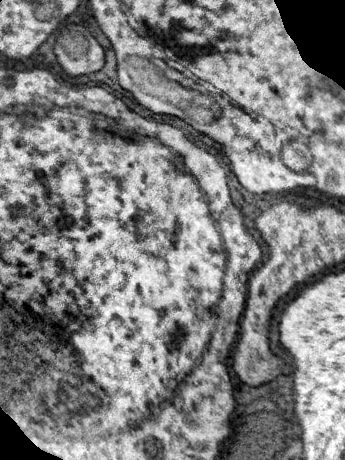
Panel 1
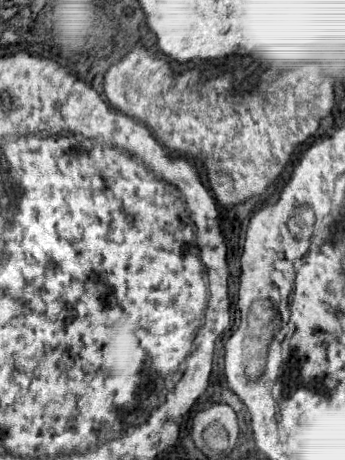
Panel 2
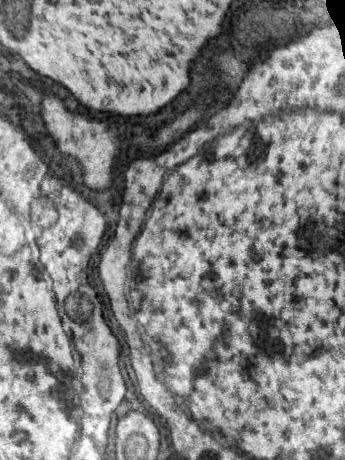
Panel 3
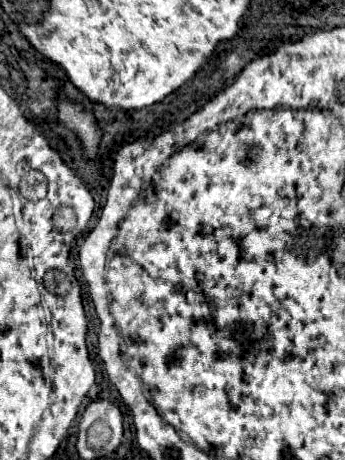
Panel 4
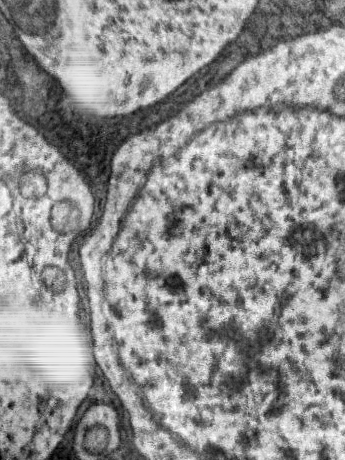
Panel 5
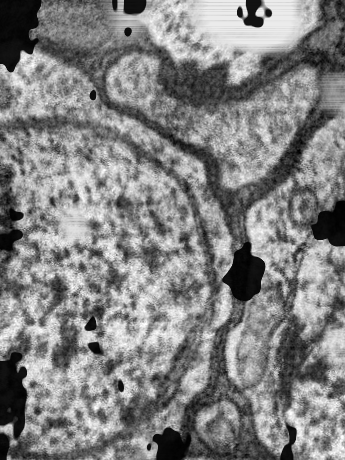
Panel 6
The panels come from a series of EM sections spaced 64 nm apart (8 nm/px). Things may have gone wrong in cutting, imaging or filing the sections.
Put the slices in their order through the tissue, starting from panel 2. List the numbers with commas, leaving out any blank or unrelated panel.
2, 6, 1, 3, 4, 5

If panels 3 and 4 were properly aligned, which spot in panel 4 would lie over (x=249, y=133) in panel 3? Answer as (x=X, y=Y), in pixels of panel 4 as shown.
(x=246, y=130)

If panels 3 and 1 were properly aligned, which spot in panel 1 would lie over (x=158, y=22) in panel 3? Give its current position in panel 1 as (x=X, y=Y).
(x=336, y=377)

